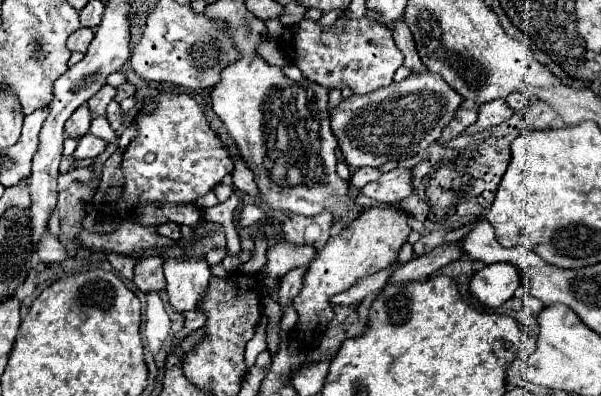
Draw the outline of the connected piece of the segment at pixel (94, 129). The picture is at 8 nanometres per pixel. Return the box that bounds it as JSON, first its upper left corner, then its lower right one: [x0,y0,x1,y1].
[91,115,117,143]

